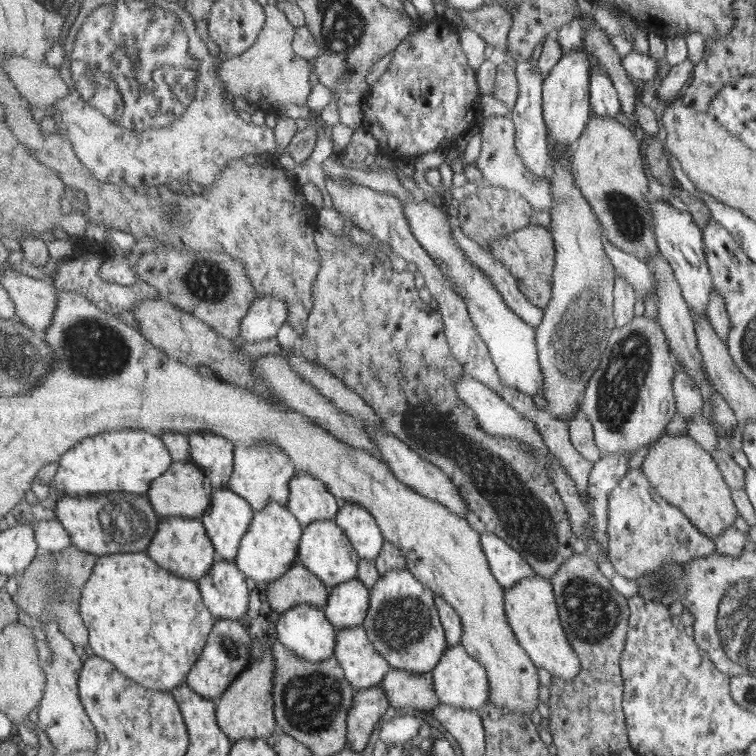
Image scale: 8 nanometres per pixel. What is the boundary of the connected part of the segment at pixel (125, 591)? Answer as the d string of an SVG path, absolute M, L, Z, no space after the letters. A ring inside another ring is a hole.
M144 551L141 554L100 555L91 578L83 587L80 614L91 634L93 655L111 660L123 675L147 688L170 692L186 682L217 623L204 604L198 581L173 576Z

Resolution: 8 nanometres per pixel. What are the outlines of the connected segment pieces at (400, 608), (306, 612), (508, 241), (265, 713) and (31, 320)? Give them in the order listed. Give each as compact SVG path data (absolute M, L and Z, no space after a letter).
M408 568L382 574L370 592L370 611L363 626L374 647L397 670L409 670L415 674L432 672L450 647L436 606L435 592Z
M299 604L288 612L280 614L276 625L276 633L277 642L289 647L303 659L323 662L335 656L338 631L326 618L326 612L319 607Z
M535 224L529 227L523 227L517 234L503 235L503 239L495 241L491 247L484 248L494 256L500 264L505 264L506 268L518 279L520 289L530 298L533 303L542 309L547 308L551 302L551 288L553 288L553 266L556 266L556 251L555 242L553 242L553 232L549 228L536 226Z
M270 648L260 662L251 660L249 667L217 701L218 724L231 741L236 743L247 738L267 740L275 732L278 725L275 714L275 674L276 657Z
M5 272L3 287L15 303L17 318L35 331L47 331L53 324L59 293L50 279L37 279L21 272Z

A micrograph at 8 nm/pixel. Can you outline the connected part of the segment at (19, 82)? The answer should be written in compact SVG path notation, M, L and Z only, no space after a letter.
M11 54L5 62L3 62L4 71L7 72L8 77L13 81L13 84L21 92L23 99L25 98L32 107L39 107L45 109L50 113L51 108L61 98L65 98L71 92L71 85L63 79L60 69L52 68L45 61L35 62L31 58L25 56L17 56Z

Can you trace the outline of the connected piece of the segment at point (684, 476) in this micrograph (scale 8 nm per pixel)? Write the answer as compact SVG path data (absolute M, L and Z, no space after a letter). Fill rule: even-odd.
M663 434L650 445L641 466L661 497L678 506L705 536L715 539L735 522L738 512L730 496L730 487L719 472L717 461L712 452L703 448L691 435Z

